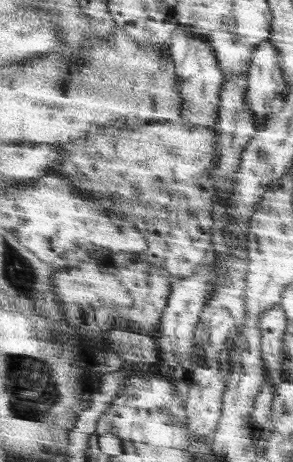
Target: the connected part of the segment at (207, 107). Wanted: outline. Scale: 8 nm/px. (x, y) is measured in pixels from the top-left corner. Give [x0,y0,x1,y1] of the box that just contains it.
[171,24,226,126]

